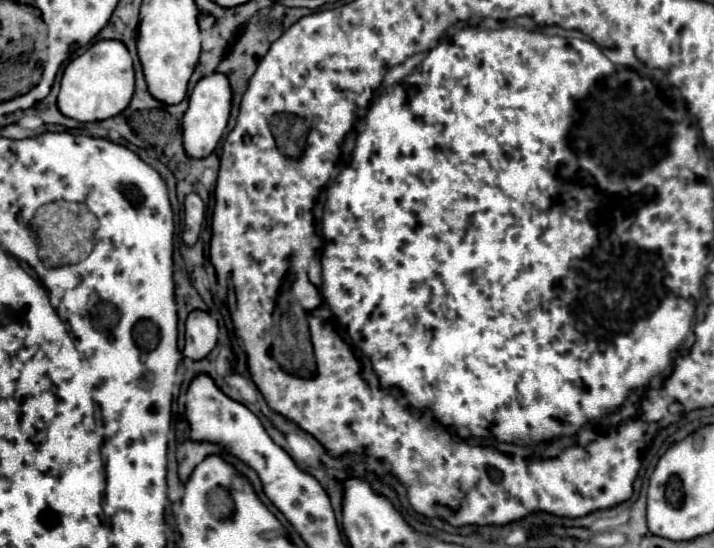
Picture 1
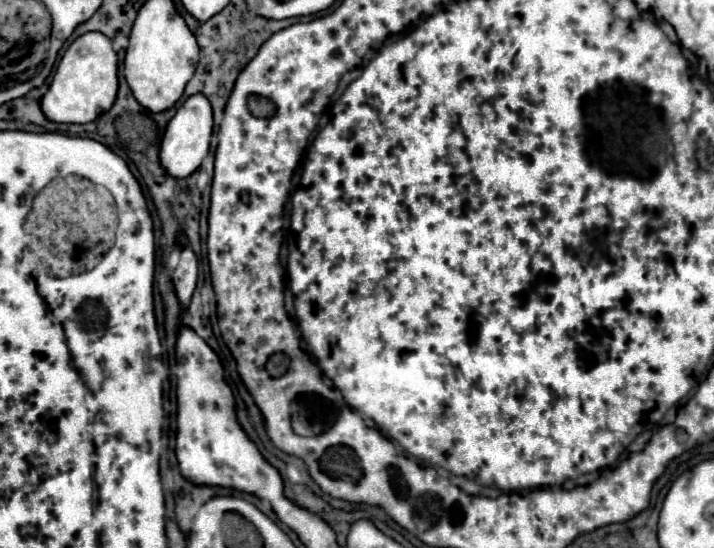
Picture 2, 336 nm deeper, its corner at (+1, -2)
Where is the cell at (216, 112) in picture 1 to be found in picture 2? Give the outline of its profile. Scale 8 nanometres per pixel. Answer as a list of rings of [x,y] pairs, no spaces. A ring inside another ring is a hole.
[[[194,94],[190,96],[176,112],[176,116],[168,122],[162,144],[160,144],[160,164],[172,178],[188,178],[206,158],[212,136],[212,106],[206,96]]]

